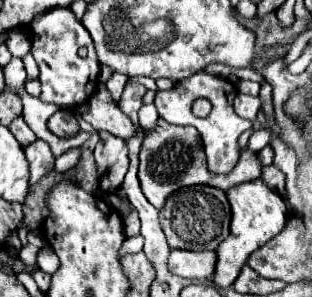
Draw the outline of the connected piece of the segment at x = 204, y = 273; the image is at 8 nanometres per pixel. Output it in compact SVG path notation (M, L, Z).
M174 248L170 250L168 256L170 272L182 278L196 278L196 280L212 278L214 264L216 264L214 252L192 252L192 250Z

